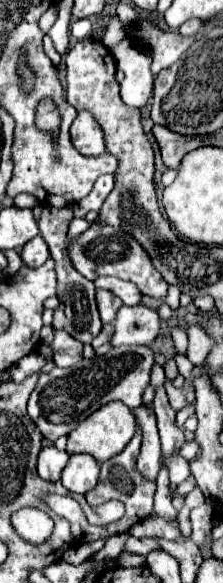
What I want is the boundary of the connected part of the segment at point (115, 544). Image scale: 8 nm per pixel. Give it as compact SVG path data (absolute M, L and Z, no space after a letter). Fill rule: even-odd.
M125 531L125 533L117 533L117 535L113 535L113 537L109 537L107 539L107 543L105 543L105 547L99 551L99 553L95 553L95 561L105 561L105 559L117 559L119 557L119 553L123 551L123 545L125 545L125 541L129 539L129 531Z

